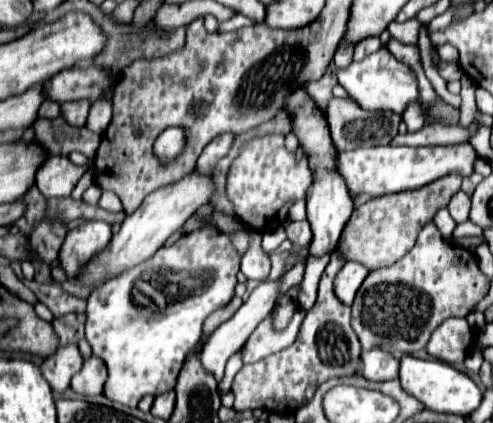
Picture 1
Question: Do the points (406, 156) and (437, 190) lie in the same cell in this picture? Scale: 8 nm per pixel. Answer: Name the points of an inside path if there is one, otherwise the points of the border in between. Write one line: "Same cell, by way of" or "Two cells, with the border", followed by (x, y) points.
Two cells, with the border (371, 198), (419, 189), (432, 181), (437, 181), (440, 177), (445, 177), (452, 173), (460, 174), (463, 178)

